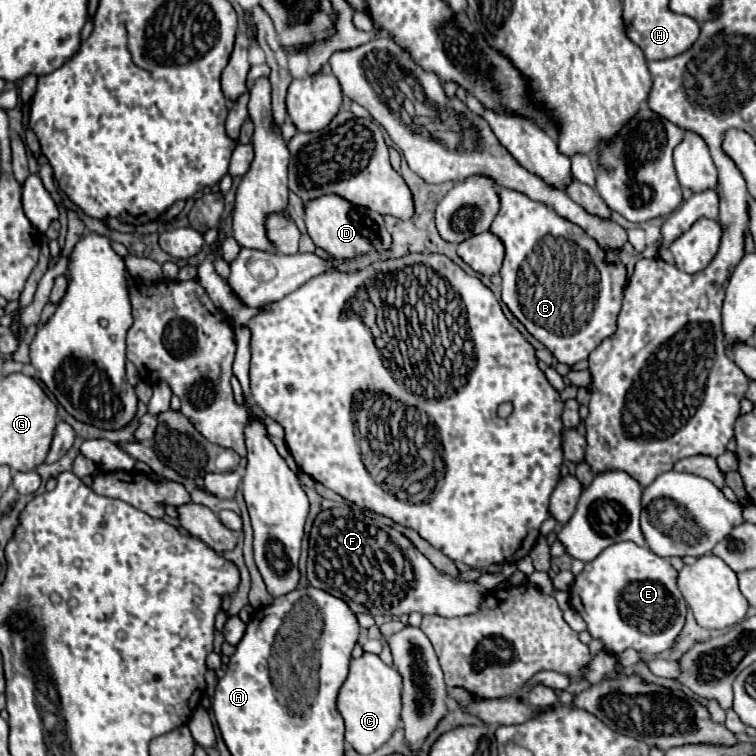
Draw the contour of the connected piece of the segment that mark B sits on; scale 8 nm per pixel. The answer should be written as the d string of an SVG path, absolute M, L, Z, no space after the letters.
M501 189L499 195L501 209L491 225L491 233L505 243L505 261L501 267L503 303L525 325L525 329L551 351L559 363L573 365L581 359L587 359L603 339L617 331L617 315L623 301L623 287L627 283L625 265L621 261L607 263L605 253L585 235L581 227L559 217L547 205L531 201L527 195L511 189Z

